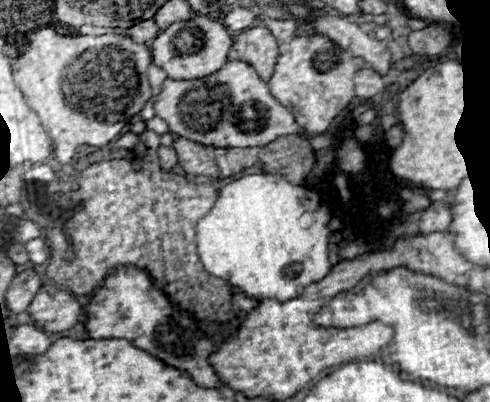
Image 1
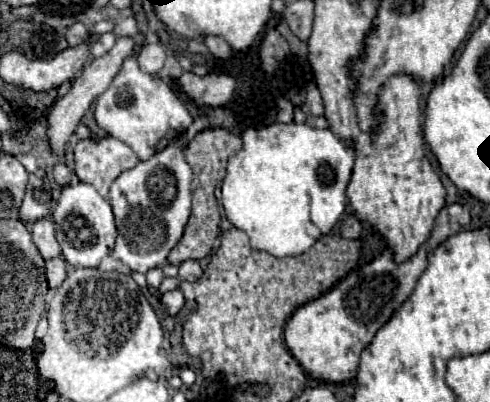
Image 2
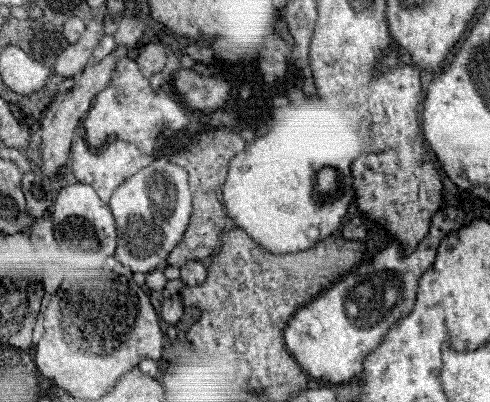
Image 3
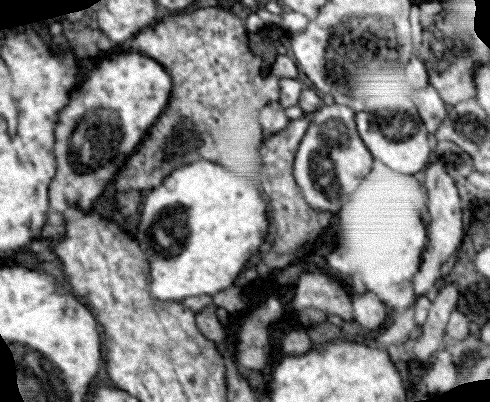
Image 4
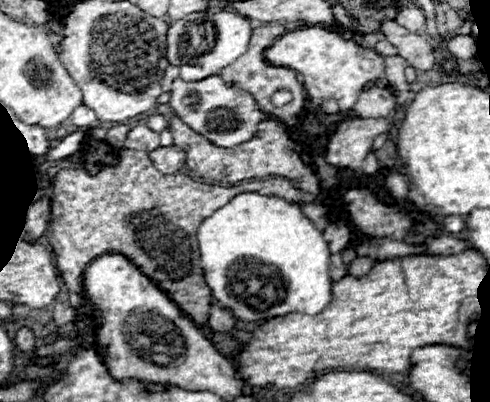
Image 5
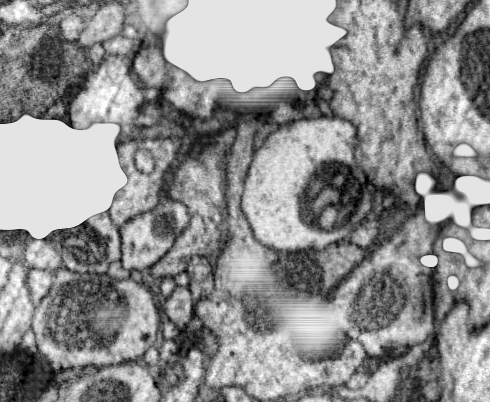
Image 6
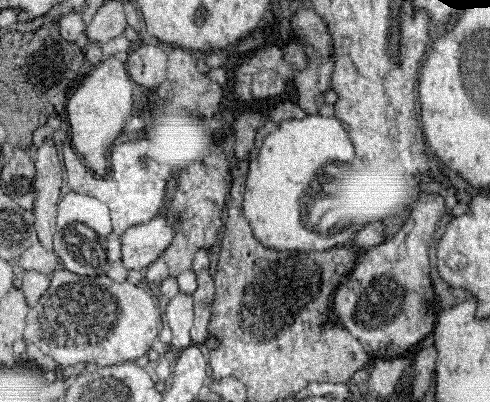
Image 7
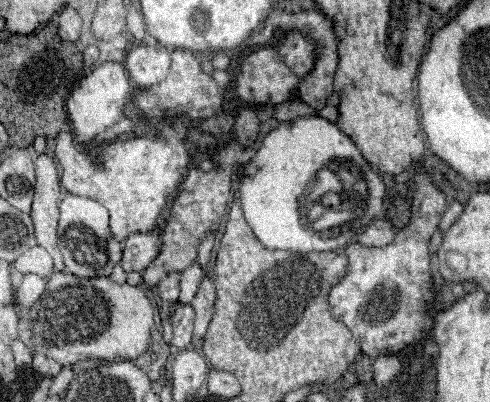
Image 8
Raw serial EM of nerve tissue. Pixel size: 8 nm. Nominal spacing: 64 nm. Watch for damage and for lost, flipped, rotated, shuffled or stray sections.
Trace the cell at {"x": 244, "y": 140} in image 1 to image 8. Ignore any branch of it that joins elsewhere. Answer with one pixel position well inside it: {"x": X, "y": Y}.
{"x": 141, "y": 248}

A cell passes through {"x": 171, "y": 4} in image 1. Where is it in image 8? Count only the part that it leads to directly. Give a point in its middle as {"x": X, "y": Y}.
{"x": 37, "y": 261}

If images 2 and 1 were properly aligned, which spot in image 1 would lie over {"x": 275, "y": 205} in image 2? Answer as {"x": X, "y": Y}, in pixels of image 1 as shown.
{"x": 247, "y": 231}

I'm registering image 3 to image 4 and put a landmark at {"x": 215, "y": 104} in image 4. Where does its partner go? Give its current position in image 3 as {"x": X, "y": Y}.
{"x": 249, "y": 302}

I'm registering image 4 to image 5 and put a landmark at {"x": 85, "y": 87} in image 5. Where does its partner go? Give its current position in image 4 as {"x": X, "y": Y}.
{"x": 323, "y": 21}

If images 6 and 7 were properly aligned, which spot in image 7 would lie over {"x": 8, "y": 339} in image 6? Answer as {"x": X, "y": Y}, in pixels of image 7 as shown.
{"x": 8, "y": 339}

